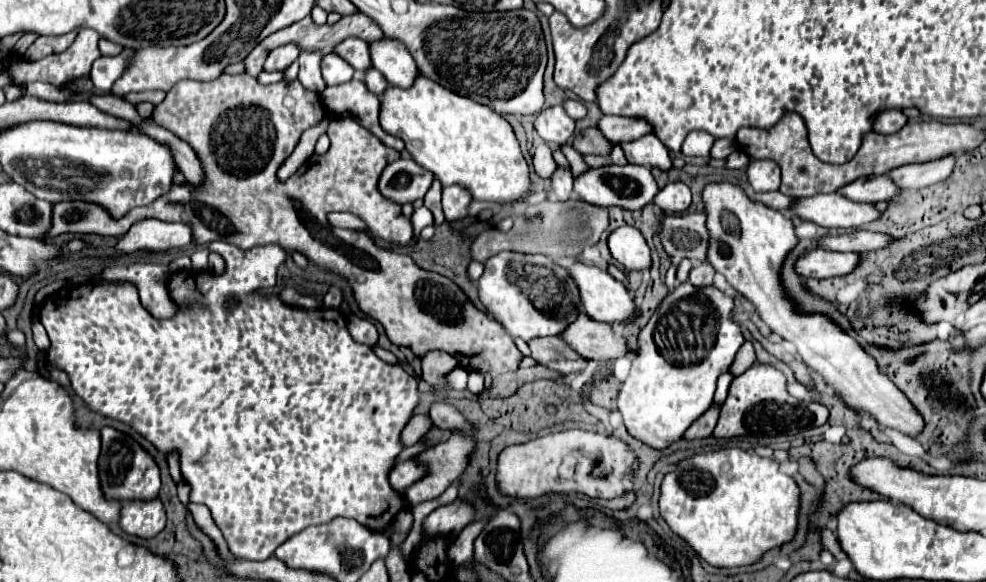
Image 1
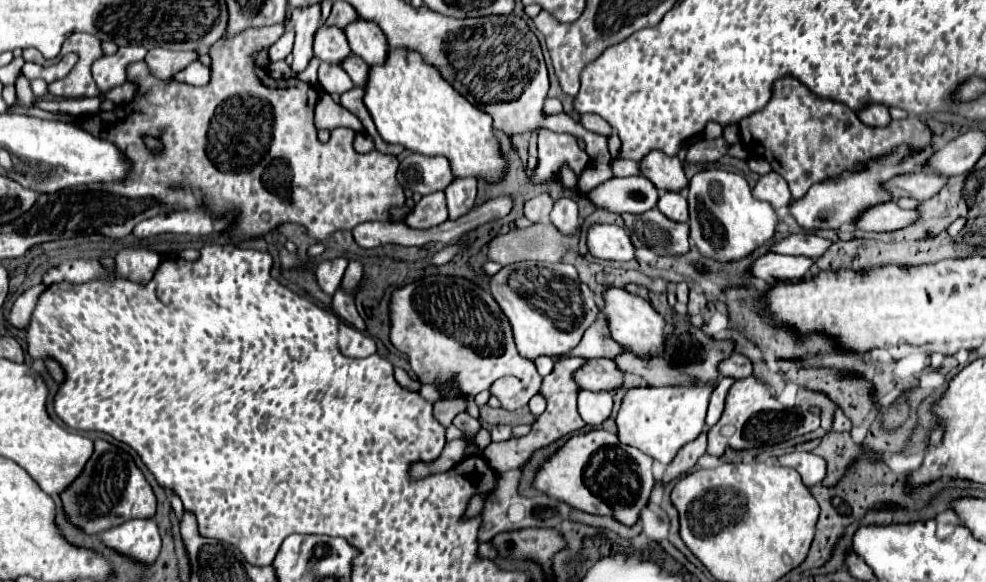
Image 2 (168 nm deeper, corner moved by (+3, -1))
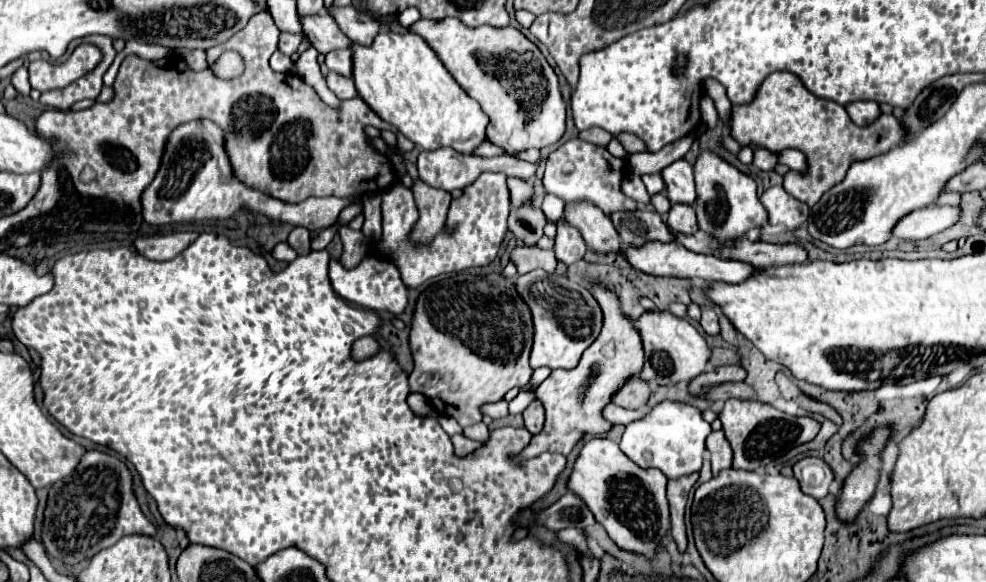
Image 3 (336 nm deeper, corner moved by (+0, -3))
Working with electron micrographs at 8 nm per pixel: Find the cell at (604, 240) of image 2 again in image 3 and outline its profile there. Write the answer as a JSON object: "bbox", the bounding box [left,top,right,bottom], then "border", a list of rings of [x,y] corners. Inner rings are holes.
{"bbox":[565,203,621,255],"border":[[[573,203],[565,207],[565,219],[581,231],[591,251],[603,255],[621,251],[621,237],[617,235],[611,219],[591,203]]]}

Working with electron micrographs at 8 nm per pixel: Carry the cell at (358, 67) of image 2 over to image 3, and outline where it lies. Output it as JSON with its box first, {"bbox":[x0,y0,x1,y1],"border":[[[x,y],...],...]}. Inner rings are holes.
{"bbox":[325,49,353,77],"border":[[[351,49],[331,51],[331,53],[325,55],[325,65],[327,65],[329,71],[351,77],[353,75],[353,51]]]}

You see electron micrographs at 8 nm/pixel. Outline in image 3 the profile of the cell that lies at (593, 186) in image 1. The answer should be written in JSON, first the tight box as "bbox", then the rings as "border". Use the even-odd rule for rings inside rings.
{"bbox":[651,193,671,215],"border":[[[655,193],[655,195],[651,195],[651,207],[653,207],[659,215],[667,215],[671,203],[669,203],[669,199],[665,197],[665,193]]]}

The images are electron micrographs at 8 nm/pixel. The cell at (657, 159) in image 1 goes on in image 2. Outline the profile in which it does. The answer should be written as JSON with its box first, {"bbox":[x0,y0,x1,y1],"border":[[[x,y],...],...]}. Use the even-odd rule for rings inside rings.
{"bbox":[640,151,688,193],"border":[[[658,151],[648,153],[640,161],[640,171],[660,191],[676,191],[676,193],[680,193],[680,191],[684,191],[688,187],[684,165],[678,159],[678,155],[666,157],[666,153],[658,153]]]}

